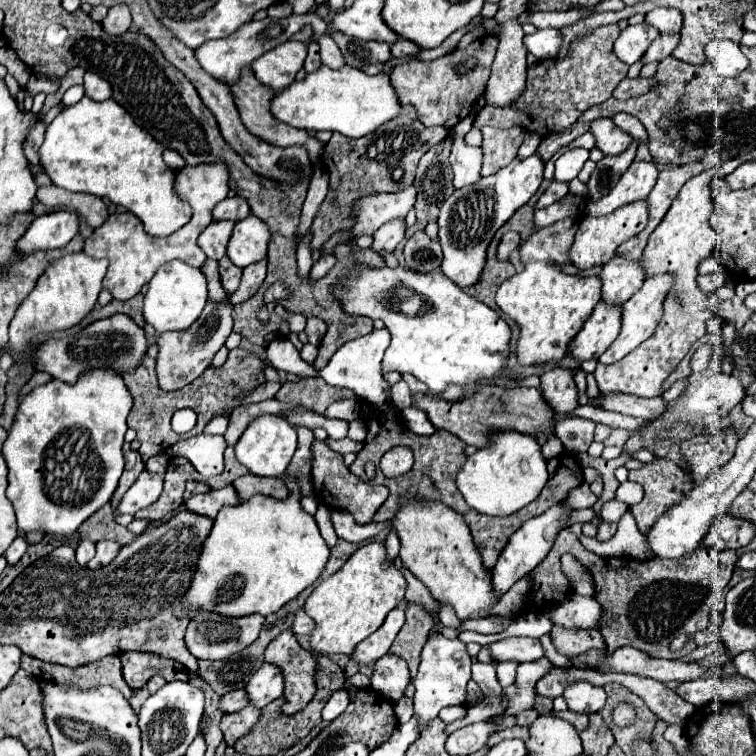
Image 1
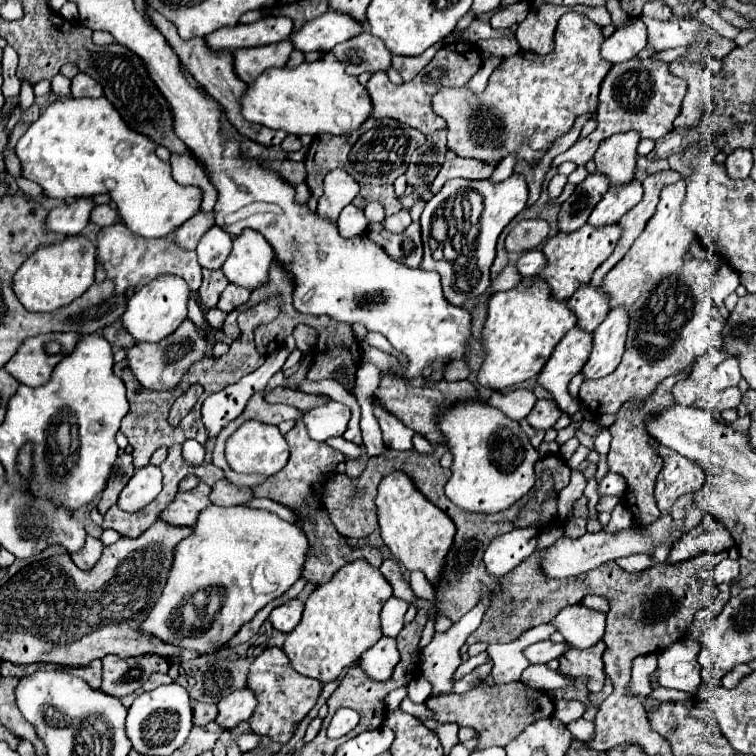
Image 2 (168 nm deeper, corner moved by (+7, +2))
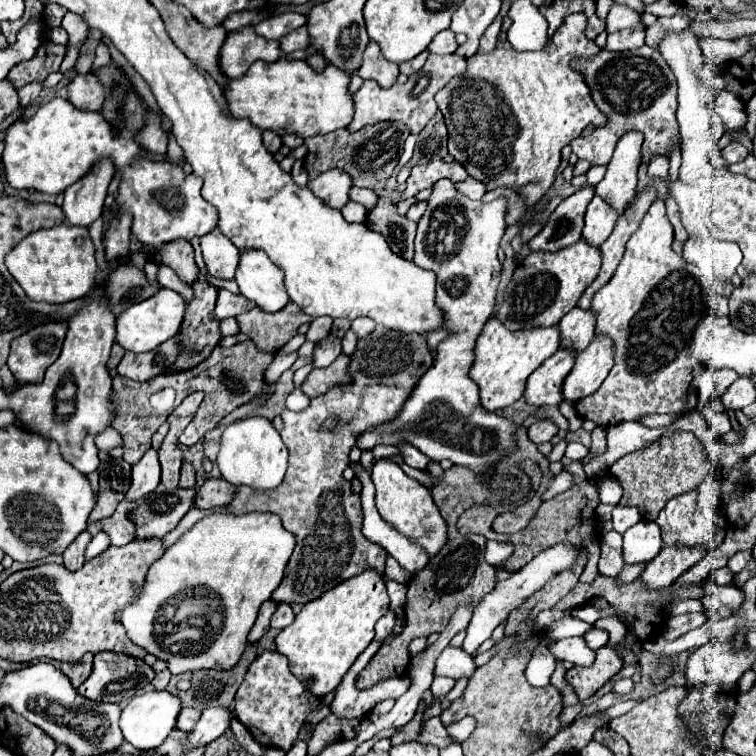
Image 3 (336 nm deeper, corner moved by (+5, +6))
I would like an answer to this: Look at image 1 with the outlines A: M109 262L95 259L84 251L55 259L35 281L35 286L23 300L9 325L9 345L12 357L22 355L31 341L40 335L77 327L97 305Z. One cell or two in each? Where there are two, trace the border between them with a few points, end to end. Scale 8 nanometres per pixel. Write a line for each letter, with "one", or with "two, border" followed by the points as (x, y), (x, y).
A: one

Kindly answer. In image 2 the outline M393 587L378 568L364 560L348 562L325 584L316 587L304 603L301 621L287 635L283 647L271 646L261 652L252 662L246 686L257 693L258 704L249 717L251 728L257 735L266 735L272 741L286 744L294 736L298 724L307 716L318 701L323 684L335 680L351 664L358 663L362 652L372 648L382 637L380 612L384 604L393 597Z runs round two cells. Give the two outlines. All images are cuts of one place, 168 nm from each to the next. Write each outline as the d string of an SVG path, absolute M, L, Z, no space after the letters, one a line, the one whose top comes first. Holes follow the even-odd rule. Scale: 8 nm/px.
M364 560L348 562L325 584L316 587L304 603L301 621L287 635L282 650L300 674L331 682L351 664L358 663L362 652L382 637L380 612L393 597L393 587L378 568Z
M271 646L252 662L246 686L257 693L258 704L249 717L251 728L257 735L266 735L272 741L286 744L294 736L298 724L307 716L318 701L323 684L297 672L282 648Z

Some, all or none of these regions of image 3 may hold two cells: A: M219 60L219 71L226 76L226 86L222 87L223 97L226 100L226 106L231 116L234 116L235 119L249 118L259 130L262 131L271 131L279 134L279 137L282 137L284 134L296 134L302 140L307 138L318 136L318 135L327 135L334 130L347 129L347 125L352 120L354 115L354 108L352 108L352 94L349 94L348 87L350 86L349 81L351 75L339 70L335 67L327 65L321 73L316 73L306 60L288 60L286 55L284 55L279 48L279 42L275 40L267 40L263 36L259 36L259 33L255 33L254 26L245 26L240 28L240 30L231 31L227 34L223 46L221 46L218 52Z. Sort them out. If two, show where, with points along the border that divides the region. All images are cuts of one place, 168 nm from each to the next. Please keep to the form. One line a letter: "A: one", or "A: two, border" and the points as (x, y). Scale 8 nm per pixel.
A: two, border (283, 54), (274, 61), (256, 60), (244, 73), (227, 80)

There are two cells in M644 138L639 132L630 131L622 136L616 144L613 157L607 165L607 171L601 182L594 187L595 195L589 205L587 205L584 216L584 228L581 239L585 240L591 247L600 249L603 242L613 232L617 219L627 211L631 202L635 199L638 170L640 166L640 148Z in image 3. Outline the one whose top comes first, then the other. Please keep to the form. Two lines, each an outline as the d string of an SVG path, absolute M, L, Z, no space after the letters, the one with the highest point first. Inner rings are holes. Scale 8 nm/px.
M636 131L622 136L606 167L603 180L594 187L595 195L610 204L618 216L622 216L635 199L643 140L643 136Z
M594 195L585 211L581 239L591 247L600 249L603 242L607 241L607 237L613 232L619 218L620 216L610 204L607 204L603 198Z

